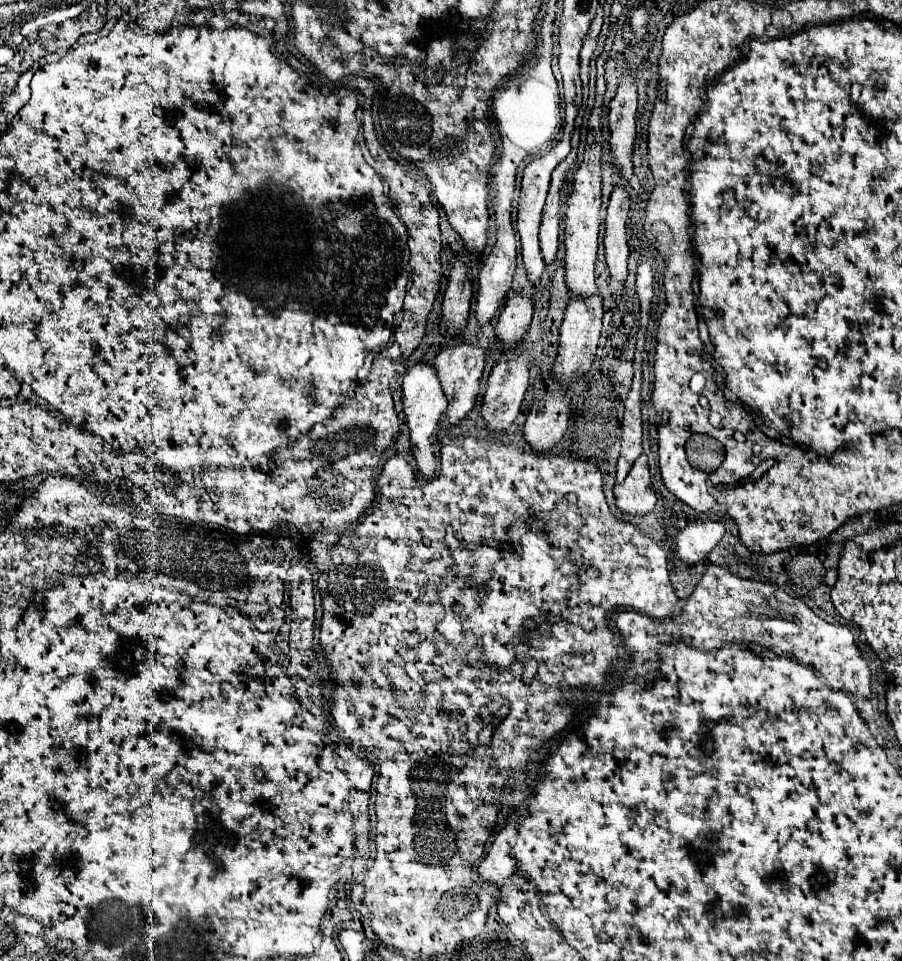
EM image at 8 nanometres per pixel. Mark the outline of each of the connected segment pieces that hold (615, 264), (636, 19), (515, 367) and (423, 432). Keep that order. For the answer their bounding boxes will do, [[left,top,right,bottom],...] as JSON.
[[605,186,629,296],[631,6,649,44],[481,354,529,432],[403,364,447,480]]

